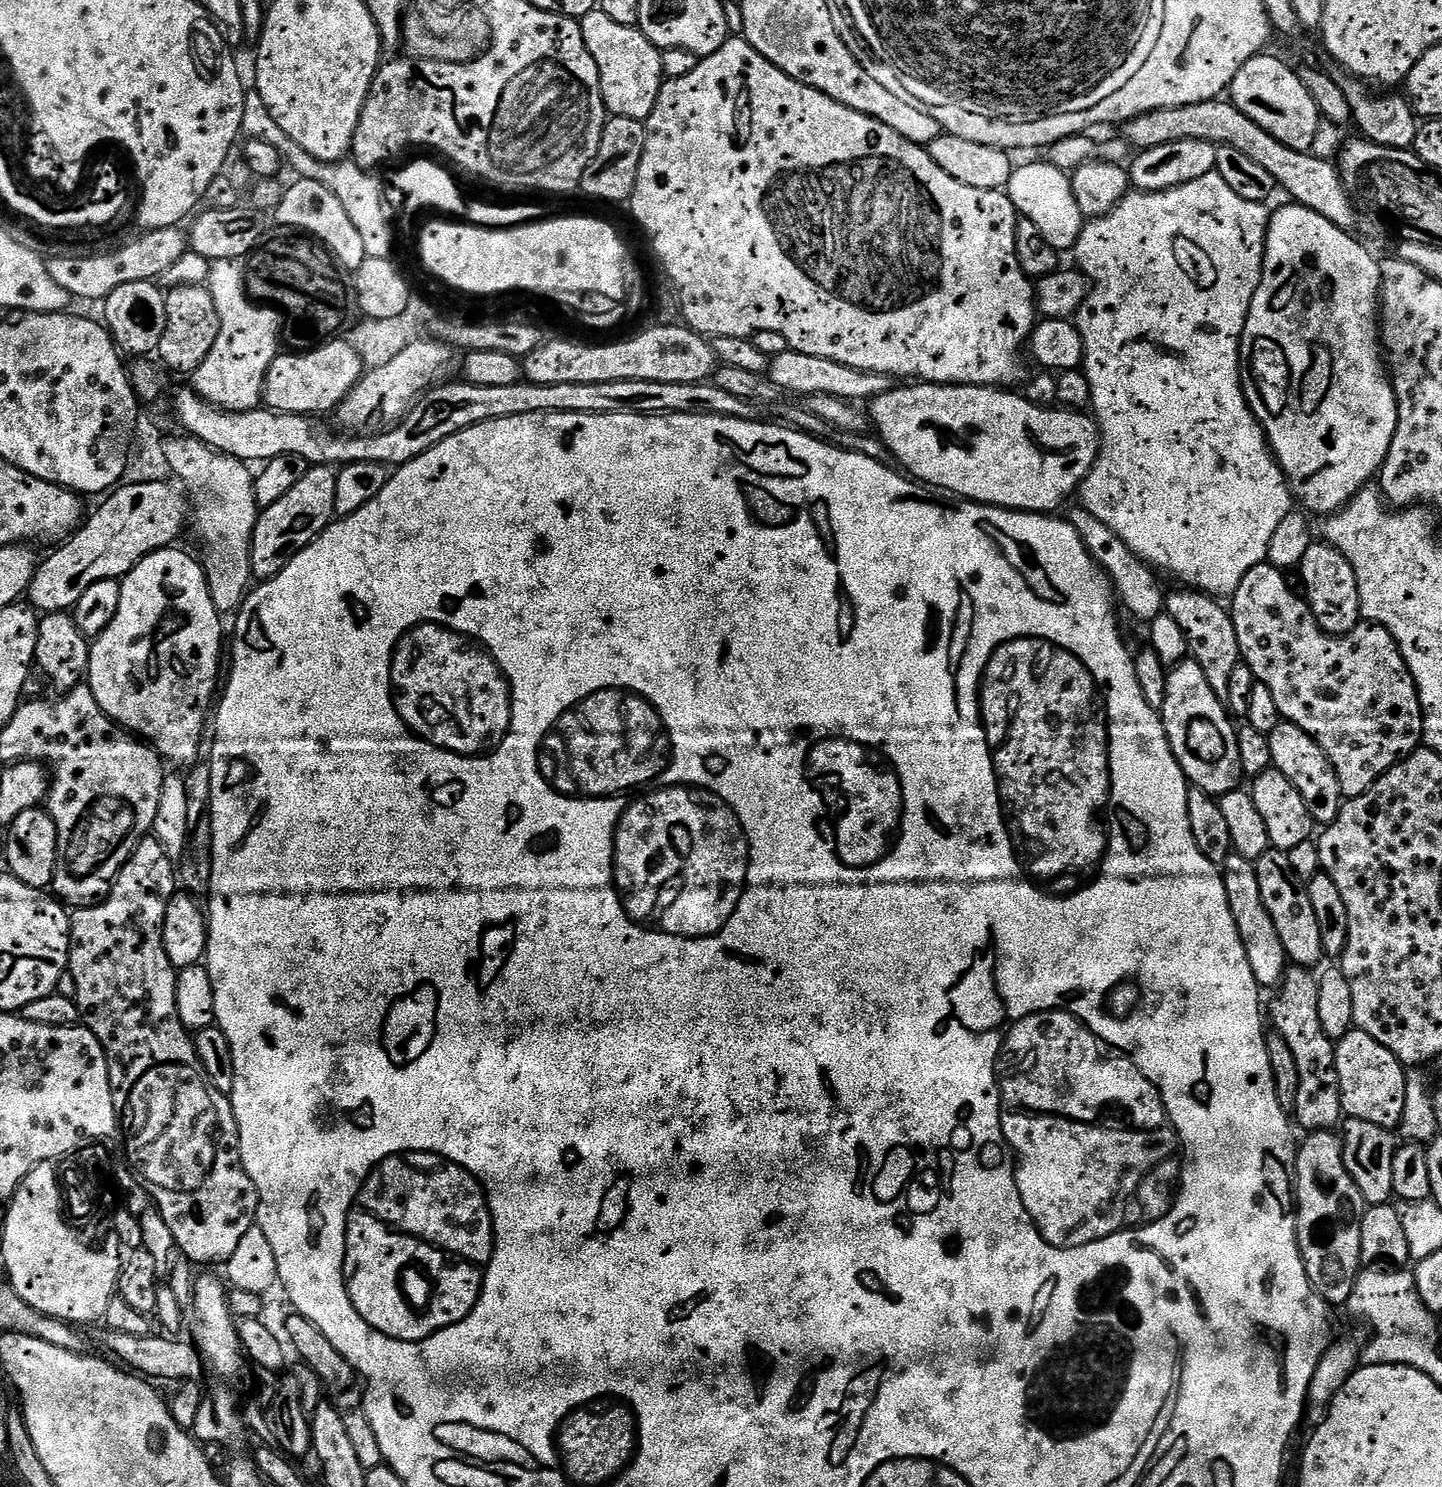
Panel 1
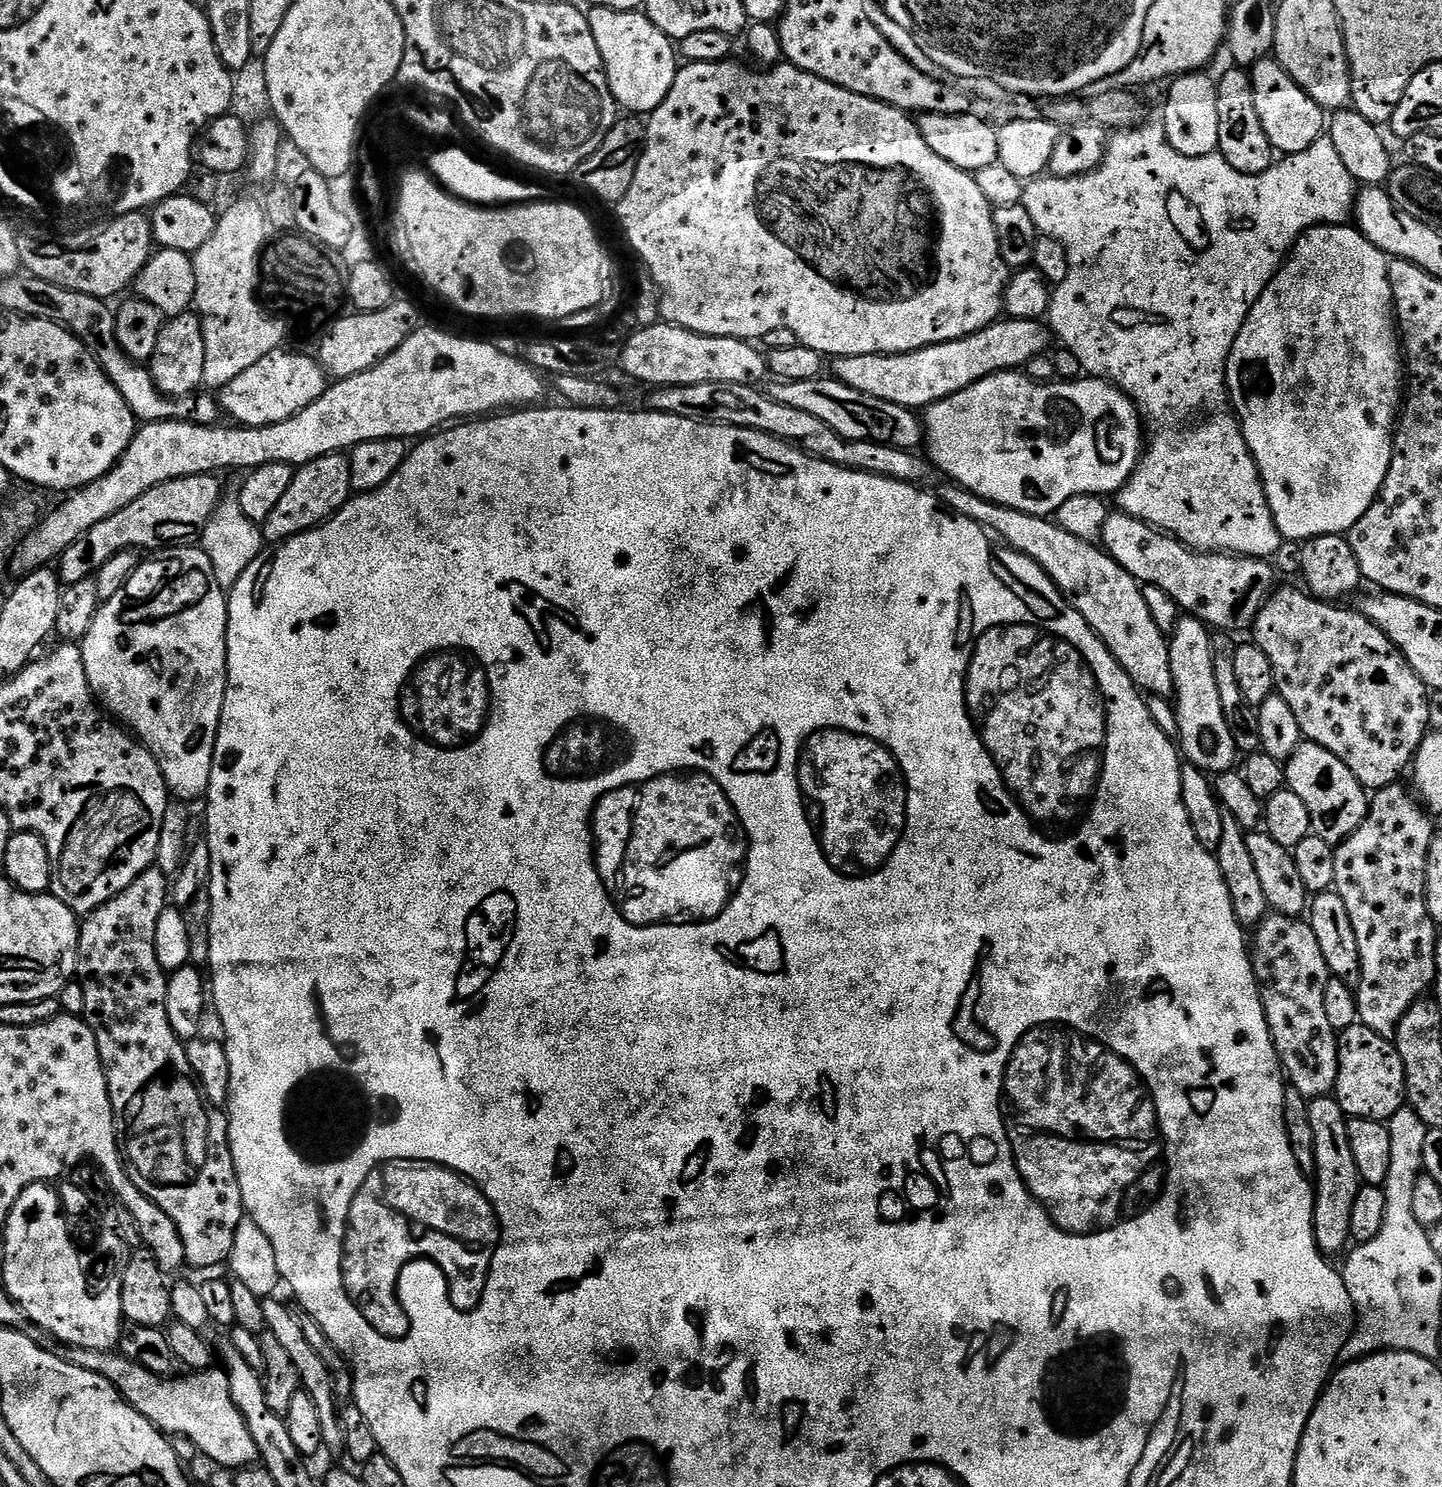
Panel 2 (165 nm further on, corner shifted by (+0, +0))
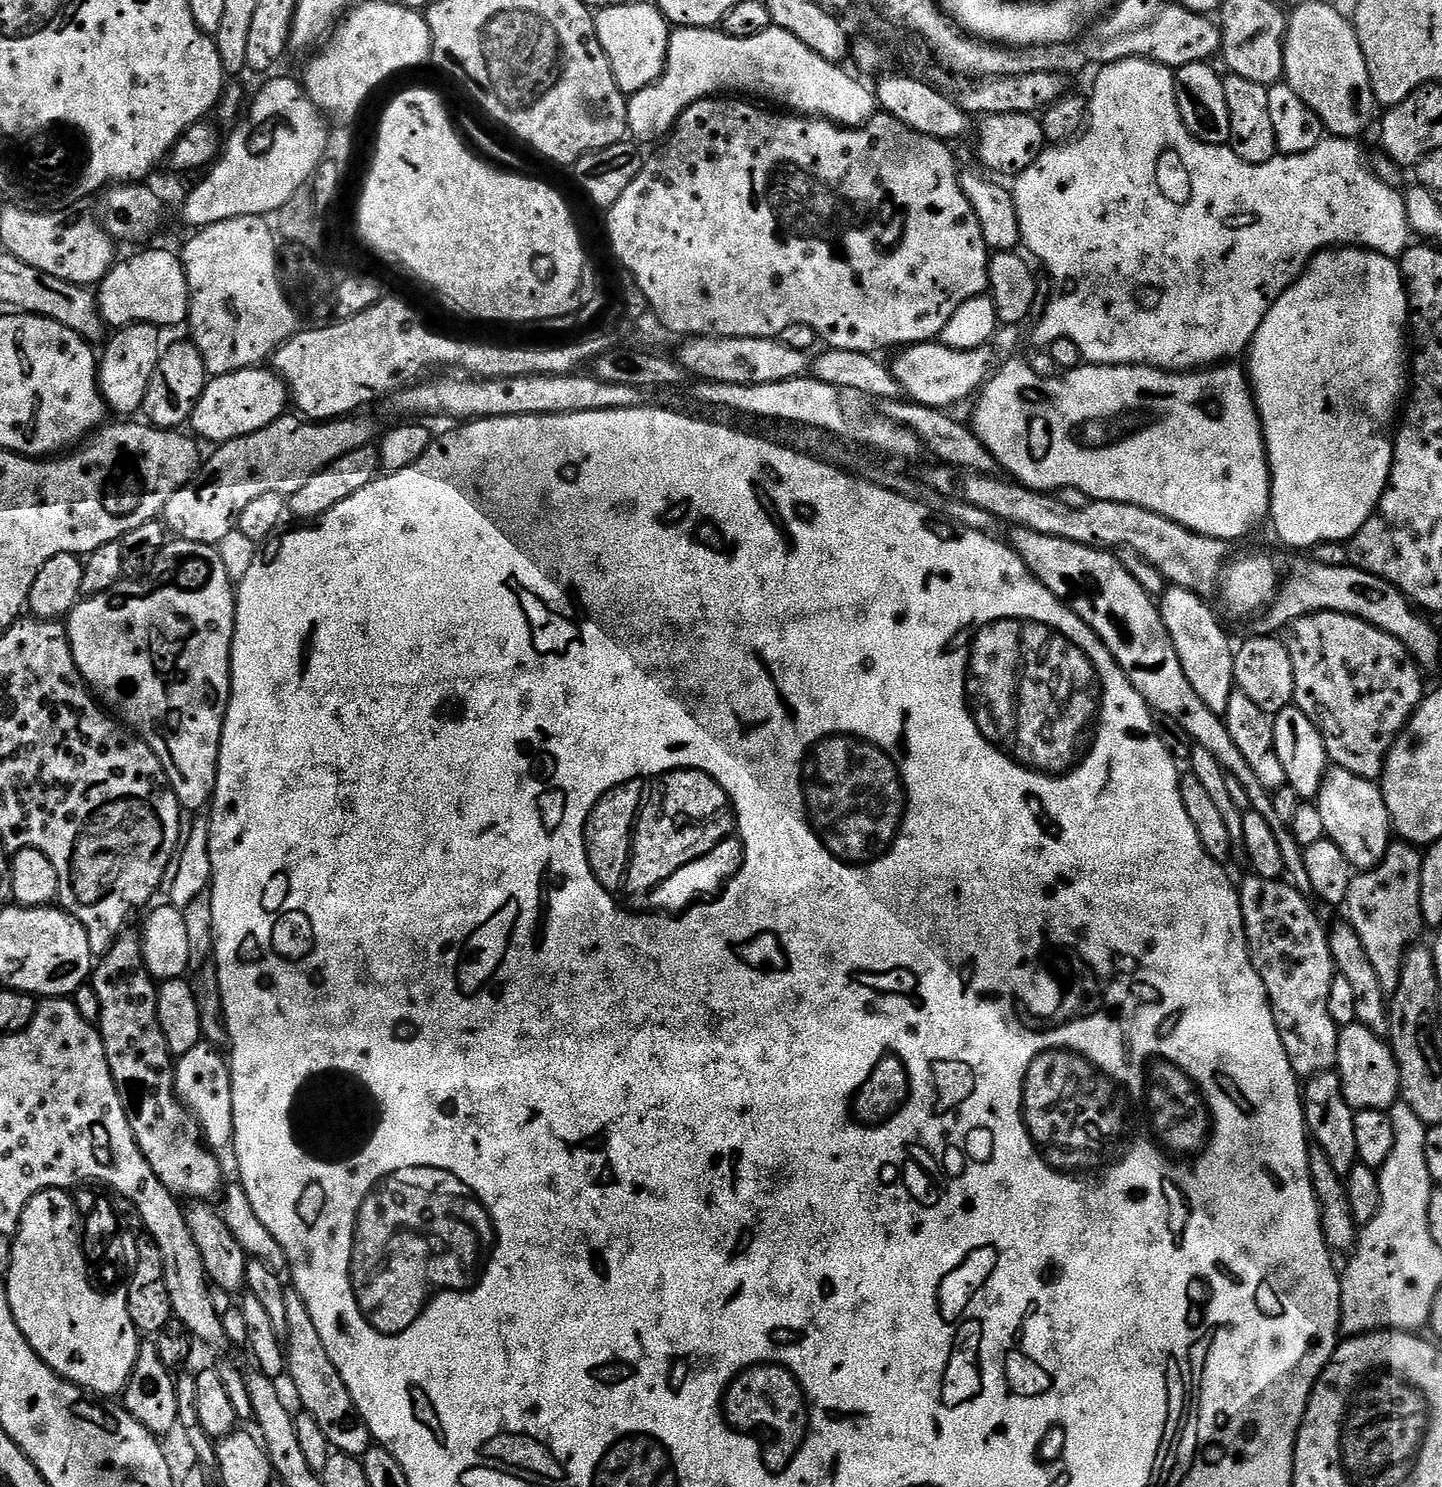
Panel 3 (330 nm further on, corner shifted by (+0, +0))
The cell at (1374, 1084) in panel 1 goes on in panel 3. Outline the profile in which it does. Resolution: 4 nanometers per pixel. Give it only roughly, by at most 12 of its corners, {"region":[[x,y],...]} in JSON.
{"region":[[1340,1028],[1336,1068],[1356,1112],[1388,1112],[1400,1071],[1387,1039]]}

